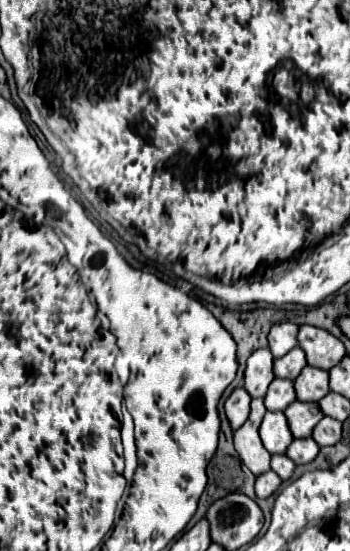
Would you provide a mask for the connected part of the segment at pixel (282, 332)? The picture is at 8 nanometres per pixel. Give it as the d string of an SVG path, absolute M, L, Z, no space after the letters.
M276 323L276 325L272 325L272 329L268 333L268 349L272 351L272 355L282 357L292 347L296 347L296 343L298 343L296 333L298 333L298 325L294 325L294 323Z

